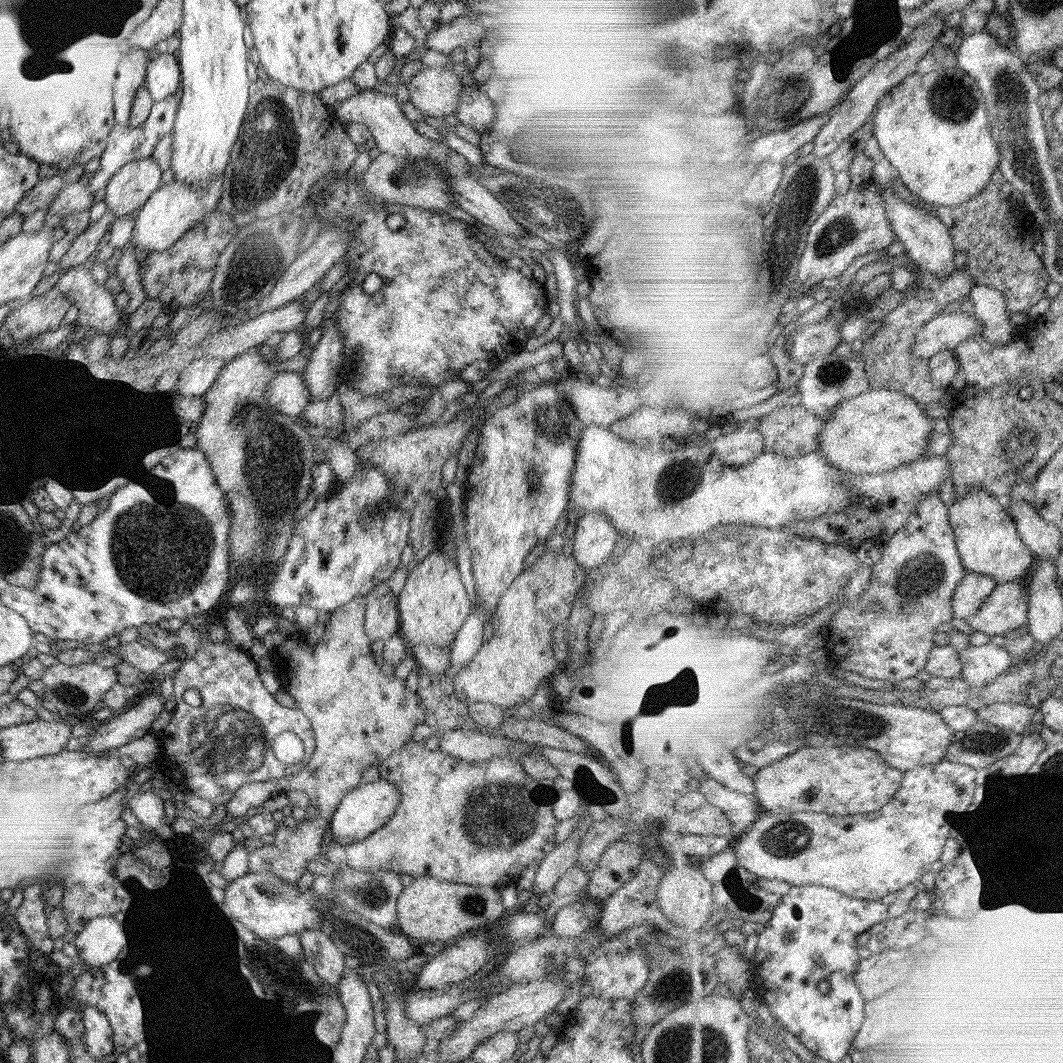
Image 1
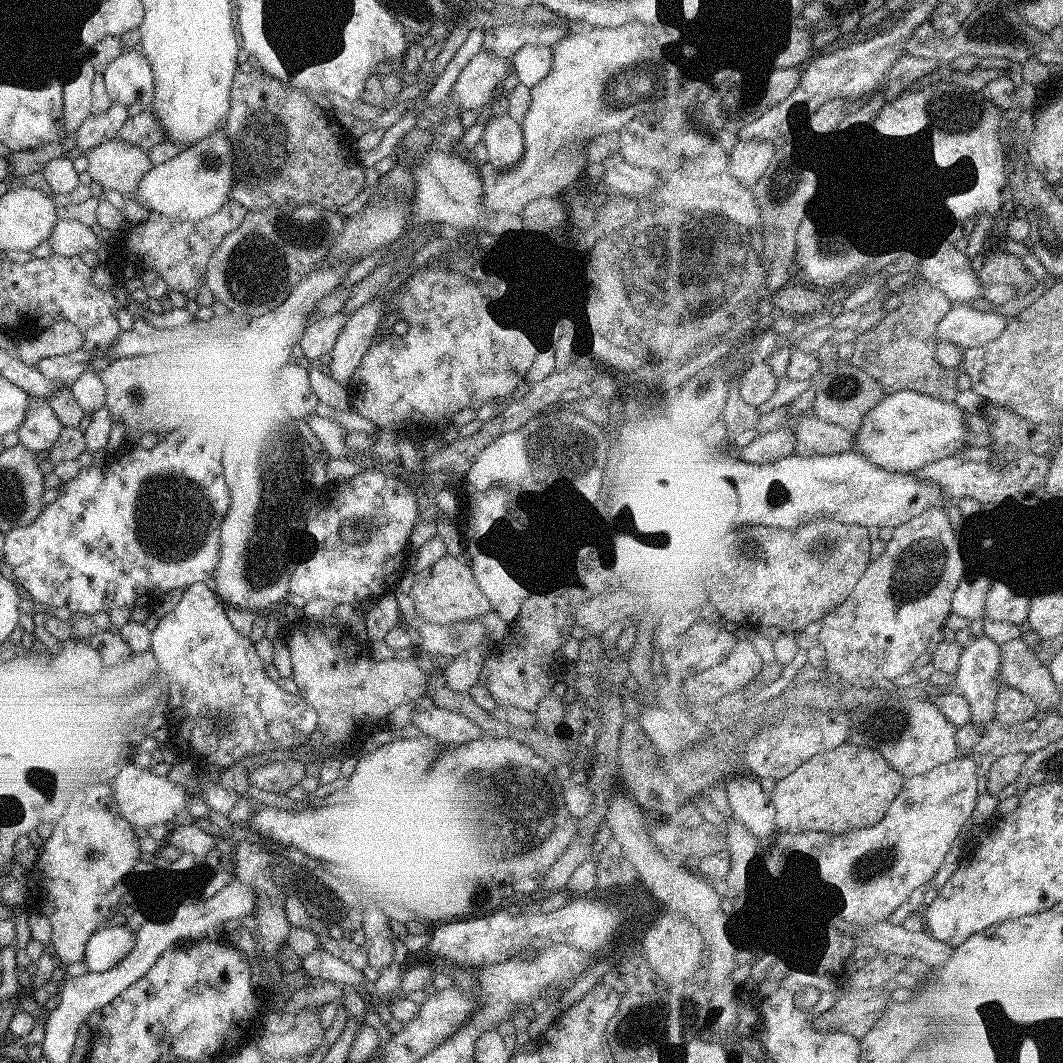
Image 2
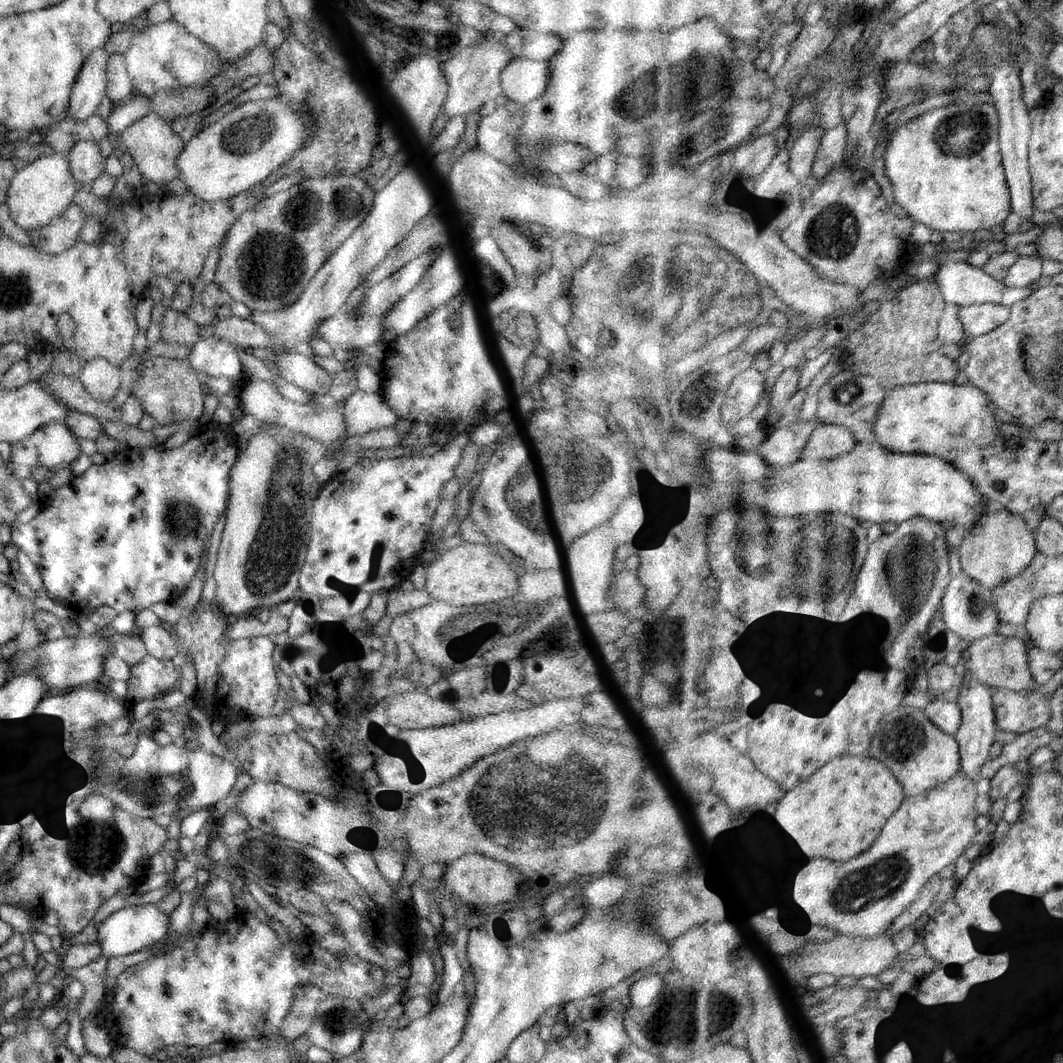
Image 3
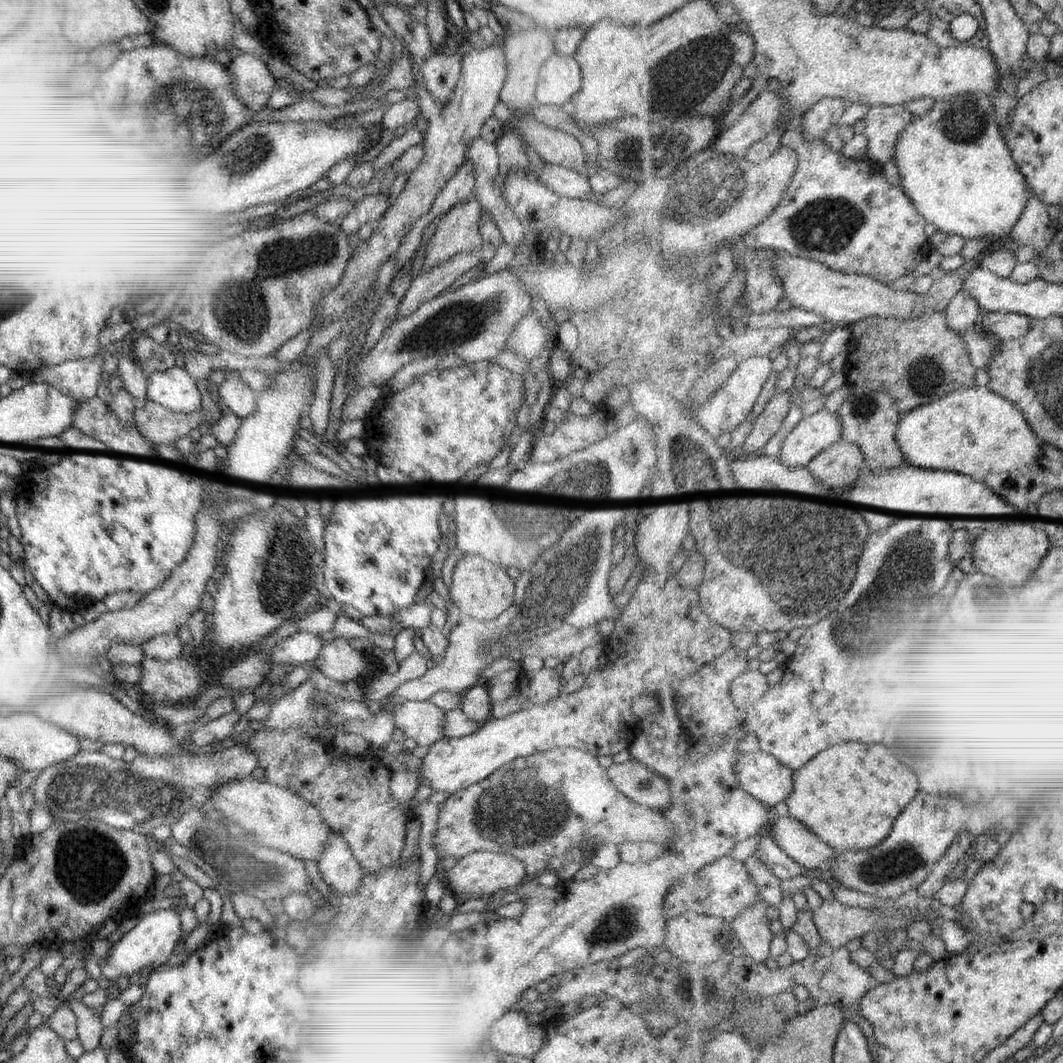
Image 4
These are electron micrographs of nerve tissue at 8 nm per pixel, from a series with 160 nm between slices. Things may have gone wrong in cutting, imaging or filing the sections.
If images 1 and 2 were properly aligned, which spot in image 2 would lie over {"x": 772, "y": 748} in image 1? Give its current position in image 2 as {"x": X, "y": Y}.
{"x": 784, "y": 756}

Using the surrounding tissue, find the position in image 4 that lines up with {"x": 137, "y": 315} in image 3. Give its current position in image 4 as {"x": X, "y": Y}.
{"x": 103, "y": 335}

